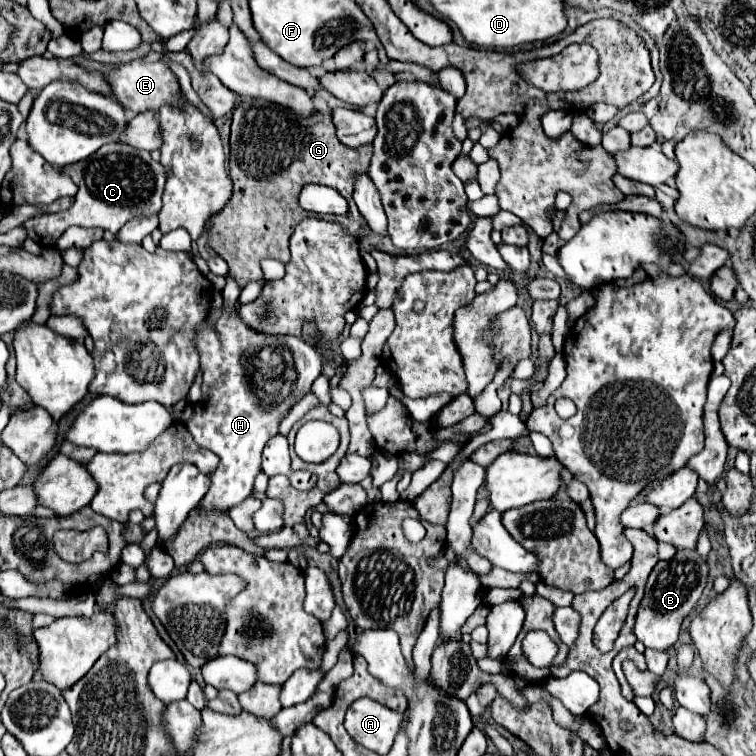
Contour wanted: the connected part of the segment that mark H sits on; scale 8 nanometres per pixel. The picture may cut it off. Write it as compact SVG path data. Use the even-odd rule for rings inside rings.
M237 313L221 315L215 325L207 321L197 327L197 349L201 355L203 367L203 397L195 403L195 415L185 425L187 431L193 435L195 443L213 451L219 457L219 465L213 473L209 473L211 487L207 497L201 499L201 509L205 511L227 511L233 505L241 503L253 493L253 479L261 471L261 451L265 443L277 435L277 427L281 419L291 411L291 407L303 397L313 381L321 375L323 369L323 355L317 347L311 347L303 339L297 337L271 337L249 329L245 323L239 321ZM263 347L283 347L289 349L293 355L293 367L297 371L297 379L293 381L293 391L287 395L285 401L263 407L257 395L251 391L251 379L247 375L245 365L239 359L249 349L263 349Z

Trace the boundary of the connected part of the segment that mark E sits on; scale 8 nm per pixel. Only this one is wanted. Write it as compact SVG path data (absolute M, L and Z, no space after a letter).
M135 59L135 61L119 65L115 71L109 71L105 75L105 79L111 87L111 95L131 113L143 113L143 111L149 111L149 109L159 111L159 107L163 103L177 103L177 89L179 89L177 77L161 61L147 63L147 61Z

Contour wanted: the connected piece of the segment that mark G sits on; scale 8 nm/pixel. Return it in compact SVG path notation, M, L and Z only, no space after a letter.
M251 97L241 99L233 109L231 123L229 175L233 179L233 197L211 217L211 227L207 231L209 247L229 265L227 275L243 289L249 281L263 279L259 267L261 259L271 257L281 263L289 261L289 239L293 229L313 215L297 203L297 195L305 183L335 187L349 201L347 215L319 215L321 219L341 223L358 242L369 235L367 222L351 193L355 173L367 171L371 155L371 143L353 149L337 139L331 113L317 111L313 117L301 119L281 105Z

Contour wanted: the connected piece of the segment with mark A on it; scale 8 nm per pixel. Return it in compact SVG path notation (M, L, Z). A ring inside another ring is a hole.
M357 699L345 717L347 733L363 747L385 755L389 753L397 731L401 729L403 713L383 707L373 699Z

